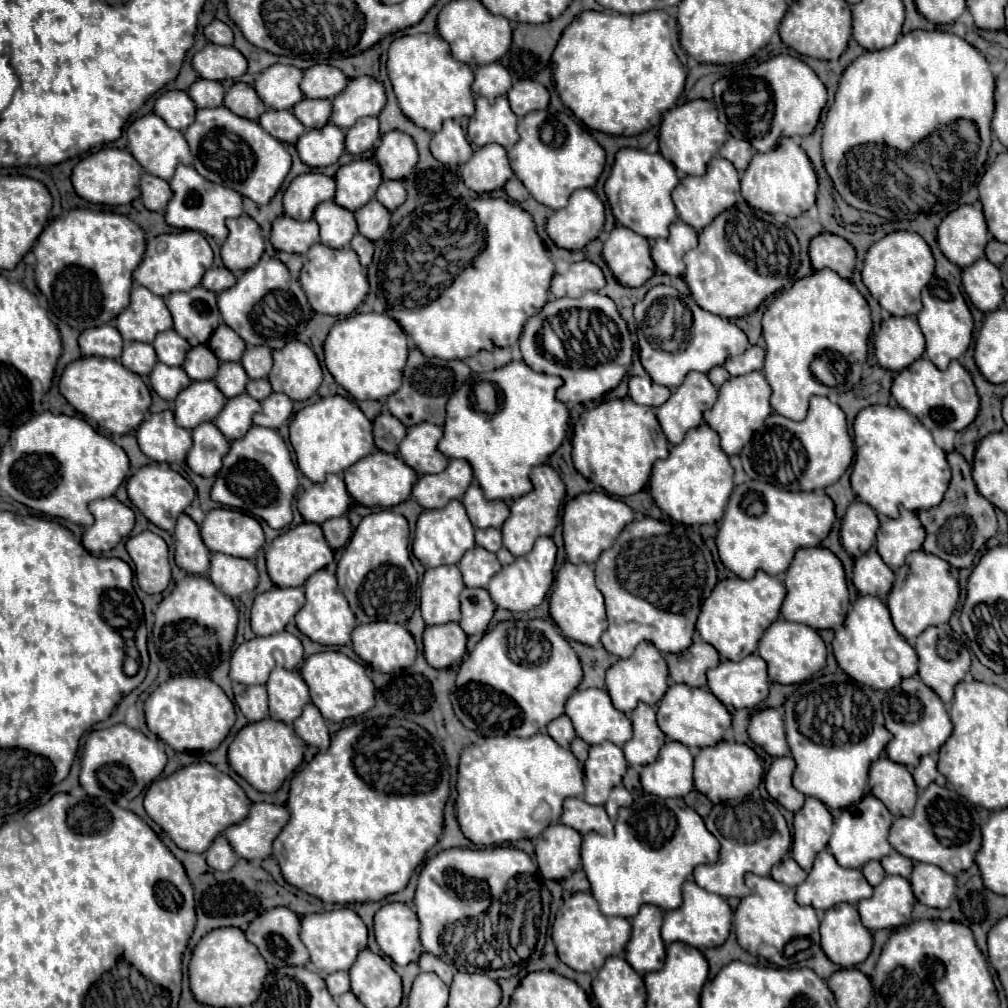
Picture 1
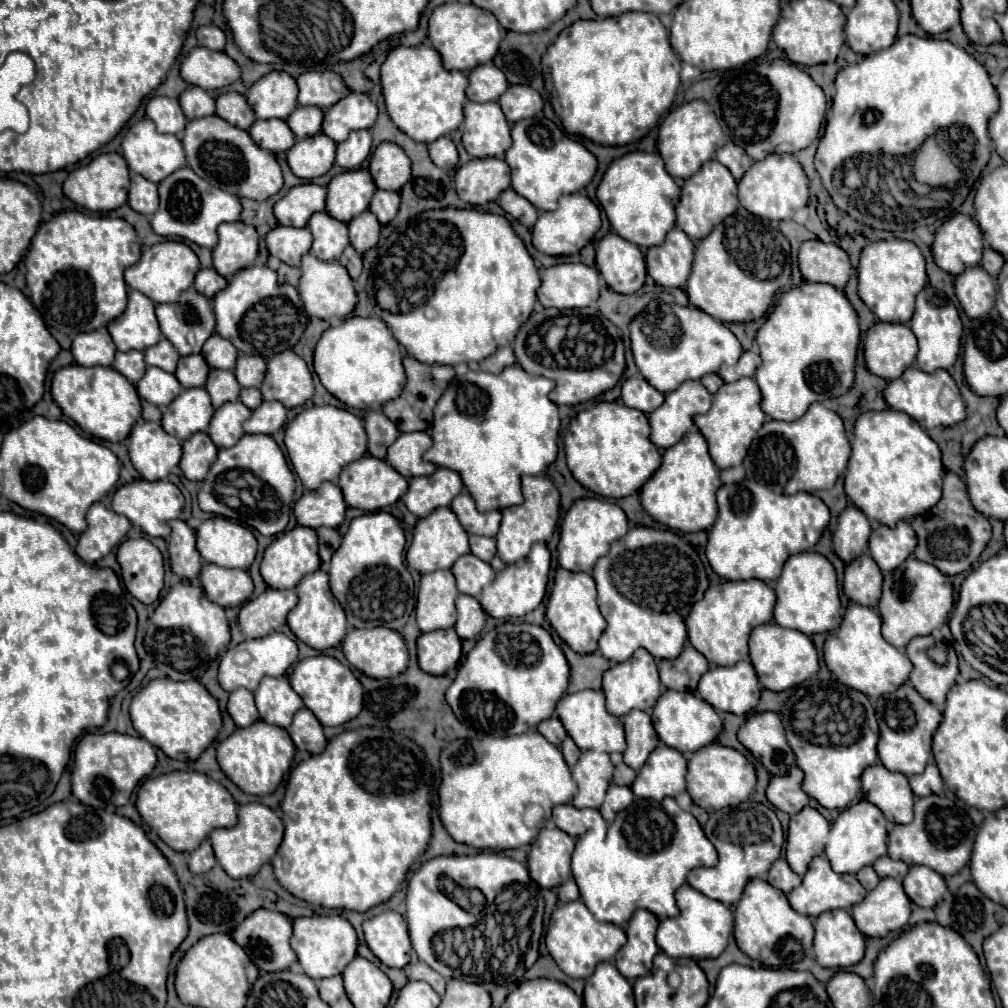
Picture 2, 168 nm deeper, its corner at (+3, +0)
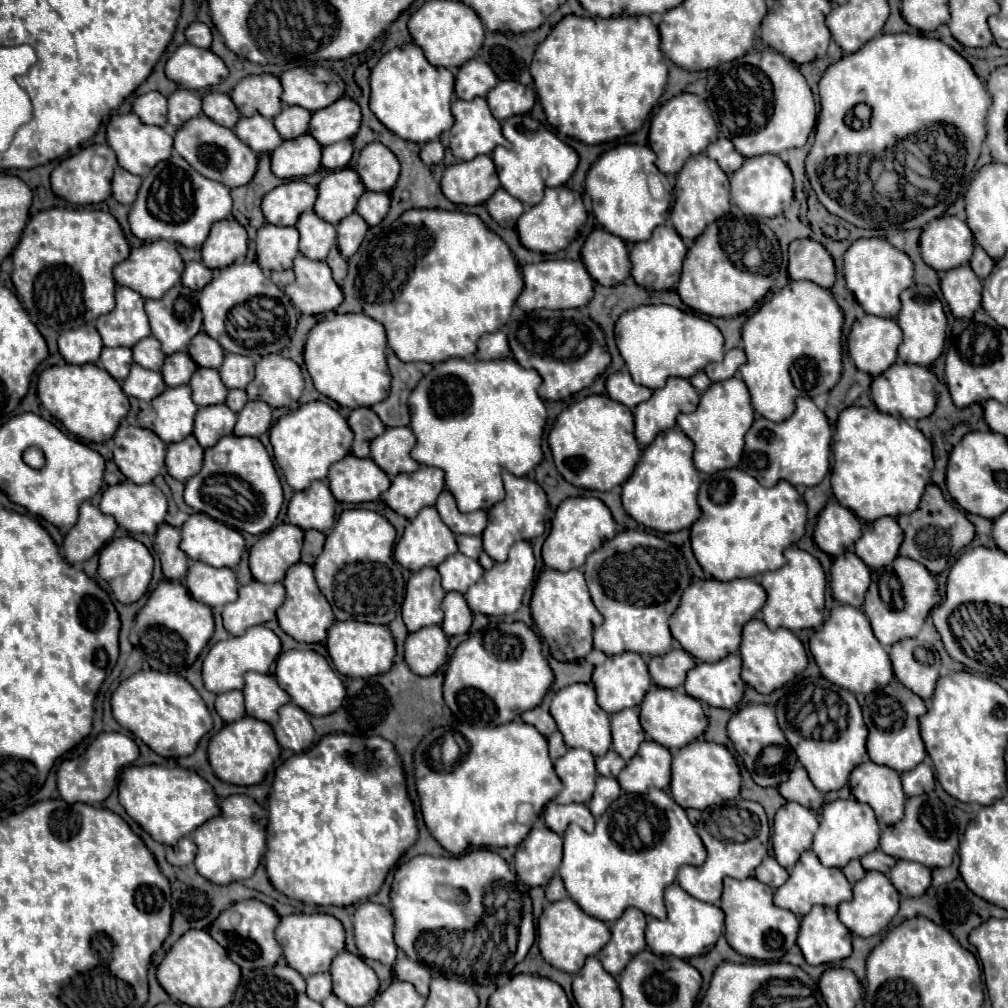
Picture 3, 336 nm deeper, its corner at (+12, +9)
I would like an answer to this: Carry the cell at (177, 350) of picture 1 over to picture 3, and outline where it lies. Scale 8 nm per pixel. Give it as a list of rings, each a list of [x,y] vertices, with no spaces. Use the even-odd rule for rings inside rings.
[[[152,335],[138,341],[132,347],[132,359],[134,359],[134,363],[142,365],[144,369],[160,371],[162,365],[164,365],[164,353],[160,349],[160,341],[156,337],[152,337]]]

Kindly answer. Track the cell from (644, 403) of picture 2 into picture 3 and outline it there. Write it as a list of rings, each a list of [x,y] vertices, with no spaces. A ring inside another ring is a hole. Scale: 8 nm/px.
[[[626,369],[608,375],[606,391],[608,391],[610,399],[616,399],[618,403],[624,403],[630,409],[634,409],[642,401],[648,401],[652,395],[652,391],[648,387],[636,385]]]

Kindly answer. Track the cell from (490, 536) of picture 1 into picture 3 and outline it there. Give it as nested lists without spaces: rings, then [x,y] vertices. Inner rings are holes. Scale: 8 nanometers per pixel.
[[[458,535],[456,543],[458,543],[458,551],[468,555],[470,559],[478,559],[478,555],[482,553],[482,539],[476,535]]]

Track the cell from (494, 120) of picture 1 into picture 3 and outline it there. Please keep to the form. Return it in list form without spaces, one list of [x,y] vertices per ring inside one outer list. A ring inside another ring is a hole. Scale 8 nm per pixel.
[[[456,99],[452,103],[452,115],[450,151],[458,161],[470,161],[476,155],[490,155],[494,147],[506,143],[500,123],[492,117],[486,99]]]

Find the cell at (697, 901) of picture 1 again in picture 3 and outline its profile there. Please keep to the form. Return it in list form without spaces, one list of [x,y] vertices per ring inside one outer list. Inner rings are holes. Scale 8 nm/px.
[[[672,883],[664,891],[664,903],[666,903],[668,917],[664,921],[650,919],[646,927],[646,943],[654,955],[690,959],[708,953],[716,945],[724,929],[724,913],[720,907],[690,897],[678,883]]]

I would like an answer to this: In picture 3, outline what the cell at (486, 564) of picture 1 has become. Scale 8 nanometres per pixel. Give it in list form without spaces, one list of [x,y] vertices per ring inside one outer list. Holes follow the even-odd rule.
[[[454,553],[438,567],[438,573],[440,573],[442,587],[446,593],[448,591],[466,593],[468,587],[472,587],[472,583],[476,583],[480,579],[484,569],[480,567],[478,561],[468,559],[462,553]]]

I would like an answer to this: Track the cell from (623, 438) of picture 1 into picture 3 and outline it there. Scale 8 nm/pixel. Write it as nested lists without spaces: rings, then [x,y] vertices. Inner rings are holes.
[[[588,395],[564,409],[550,431],[548,443],[558,473],[570,485],[592,491],[610,491],[622,485],[640,459],[632,411],[608,395]]]

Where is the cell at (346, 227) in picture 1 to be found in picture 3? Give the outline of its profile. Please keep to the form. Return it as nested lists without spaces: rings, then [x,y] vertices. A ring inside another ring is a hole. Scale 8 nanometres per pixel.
[[[314,211],[300,215],[296,229],[300,233],[300,253],[314,261],[324,261],[328,251],[336,245],[334,225],[322,221]]]

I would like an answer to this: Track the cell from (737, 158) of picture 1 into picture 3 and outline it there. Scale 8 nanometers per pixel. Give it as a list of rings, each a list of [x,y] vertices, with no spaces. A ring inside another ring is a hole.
[[[720,137],[716,143],[708,145],[708,157],[714,159],[726,175],[732,175],[744,163],[744,157],[724,137]]]

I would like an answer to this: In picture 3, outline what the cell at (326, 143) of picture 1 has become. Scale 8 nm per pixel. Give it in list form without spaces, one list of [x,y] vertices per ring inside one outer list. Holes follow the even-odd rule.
[[[310,133],[296,139],[284,141],[276,151],[272,151],[272,173],[278,179],[296,179],[312,175],[320,169],[322,147],[312,139]]]

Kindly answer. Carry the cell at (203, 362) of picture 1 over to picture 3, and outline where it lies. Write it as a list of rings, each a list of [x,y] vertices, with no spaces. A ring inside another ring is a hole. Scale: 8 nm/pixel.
[[[176,353],[176,355],[168,355],[162,367],[162,375],[164,375],[164,383],[168,387],[178,387],[180,383],[188,383],[190,377],[196,371],[196,363],[190,359],[188,353]]]

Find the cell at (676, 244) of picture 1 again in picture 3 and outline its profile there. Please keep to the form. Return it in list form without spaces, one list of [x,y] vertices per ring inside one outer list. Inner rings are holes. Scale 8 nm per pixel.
[[[660,225],[656,227],[656,231],[652,233],[652,237],[644,243],[634,243],[634,247],[630,249],[630,275],[632,279],[644,287],[644,289],[652,289],[652,291],[674,291],[680,279],[680,267],[686,255],[686,245],[682,243],[680,235],[676,233],[676,229],[668,227],[668,225]]]

